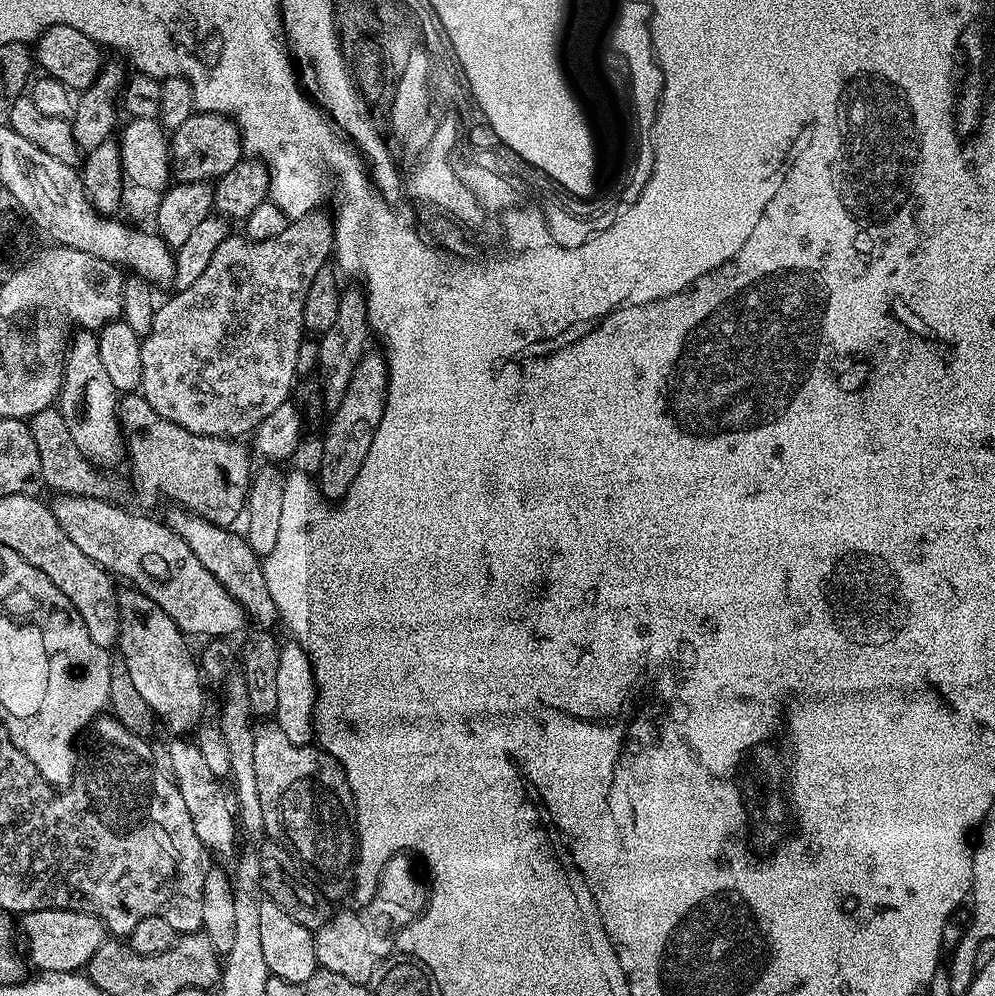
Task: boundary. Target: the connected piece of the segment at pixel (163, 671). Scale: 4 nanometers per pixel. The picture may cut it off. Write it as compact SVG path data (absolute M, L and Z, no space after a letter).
M121 587L116 604L120 608L118 652L130 670L136 689L163 727L165 724L172 734L191 733L202 720L204 684L200 681L201 665L188 649L189 637L181 632L166 610L155 607L137 588Z

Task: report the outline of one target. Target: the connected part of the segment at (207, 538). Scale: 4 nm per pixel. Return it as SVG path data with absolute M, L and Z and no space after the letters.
M179 506L170 508L164 514L164 521L168 528L183 538L202 566L222 582L228 593L243 606L245 613L258 622L259 627L270 628L274 622L277 623L279 605L273 602L271 589L266 586L263 563L241 533L236 534L223 525L212 524Z

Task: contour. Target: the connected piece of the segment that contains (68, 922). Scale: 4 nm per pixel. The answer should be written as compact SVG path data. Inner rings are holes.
M51 908L50 910L34 910L23 913L24 940L28 943L27 959L41 973L58 972L67 974L80 972L94 958L94 950L102 946L106 939L104 923L98 916L91 916L85 912L75 912L65 908Z

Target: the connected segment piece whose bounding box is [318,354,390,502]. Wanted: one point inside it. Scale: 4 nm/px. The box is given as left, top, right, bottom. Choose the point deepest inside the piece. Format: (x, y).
(352, 426)

